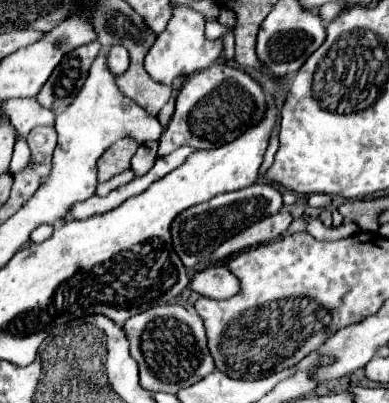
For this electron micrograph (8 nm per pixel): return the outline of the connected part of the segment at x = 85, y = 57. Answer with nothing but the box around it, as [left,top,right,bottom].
[37,42,101,112]

